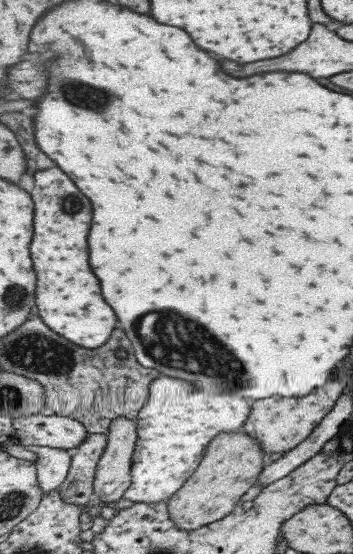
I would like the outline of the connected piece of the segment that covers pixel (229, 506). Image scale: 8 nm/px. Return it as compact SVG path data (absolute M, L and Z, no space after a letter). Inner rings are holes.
M241 431L236 434L222 434L210 444L206 458L202 460L198 472L176 495L169 498L169 510L178 528L196 530L234 512L238 500L259 480L267 465L265 449L253 438Z

